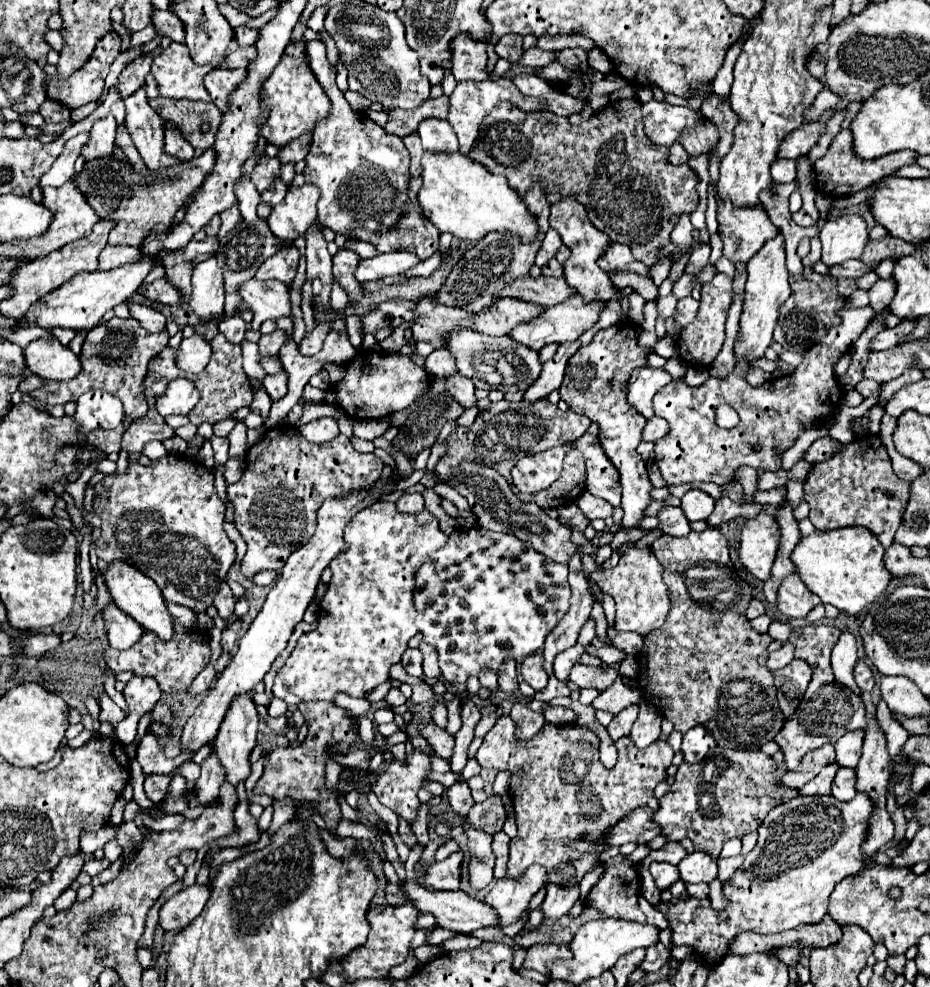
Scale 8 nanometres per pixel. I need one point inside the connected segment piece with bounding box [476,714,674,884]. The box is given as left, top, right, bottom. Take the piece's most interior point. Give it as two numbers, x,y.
560,789

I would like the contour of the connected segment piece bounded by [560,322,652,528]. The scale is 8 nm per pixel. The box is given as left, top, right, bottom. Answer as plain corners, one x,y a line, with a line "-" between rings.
614,324
606,330
600,330
594,340
588,346
582,346
566,366
566,376
560,386
562,400
574,410
576,414
588,416
592,422
598,424
598,440
608,456
608,460
616,466
620,472
620,486
622,486
622,526
624,528
636,528
638,522
644,518
646,506
650,500
652,484
648,480
648,472
644,466
644,460
636,452
638,444
642,442
642,428
646,424
646,418
636,412
632,404
628,404
628,378
634,368
646,366
646,356
652,352
652,348
640,348
638,346
638,332
634,324

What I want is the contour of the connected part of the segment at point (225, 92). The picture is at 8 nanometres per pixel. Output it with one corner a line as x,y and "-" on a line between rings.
216,68
208,72
208,76
204,78
208,94
212,96
212,102
220,108
220,112
228,108
228,96
232,94
232,88
240,84
240,80
244,80
244,68
238,68
238,70

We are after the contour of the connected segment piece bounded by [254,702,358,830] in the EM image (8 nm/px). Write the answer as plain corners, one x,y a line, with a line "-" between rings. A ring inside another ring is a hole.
308,702
301,703
298,705
298,710
302,713
303,717
306,718
306,724
308,724
308,736
306,736
306,740
304,740
304,744
302,746
290,746
290,748
272,748
270,750
270,756
268,756
268,760
266,760
266,766
264,766
264,774
260,776
260,780
256,782
256,786
254,786
254,794
266,794
266,796
270,796
270,798
274,798
274,800
280,800
280,798
292,798
292,800
296,800
296,802
314,802
316,804
316,810
322,814
322,818
324,818
324,822
326,822
326,828
328,830
336,830
336,826
338,826
338,822
340,822
340,818
342,818
342,814
340,814
340,808
338,808
338,802
336,802
336,796
330,792
330,790
326,790
326,786
324,786
324,764
326,764
326,746
330,746
330,744
334,744
334,748
336,748
336,752
332,754
332,756
336,756
336,754
346,754
350,748
356,748
358,746
358,734
354,732
354,728
352,728
352,720
350,718
346,718
346,710
344,708
338,708
338,706
334,706
334,704
330,704
330,702

